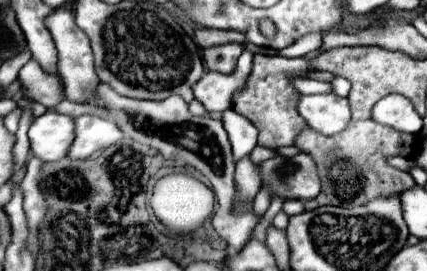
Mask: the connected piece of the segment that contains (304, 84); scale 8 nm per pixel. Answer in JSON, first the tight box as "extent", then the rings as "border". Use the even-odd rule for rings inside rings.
{"extent":[293,78,333,94],"border":[[[295,78],[293,84],[301,94],[327,94],[327,92],[333,92],[333,88],[327,82],[317,82],[317,80],[311,80],[311,78]]]}

